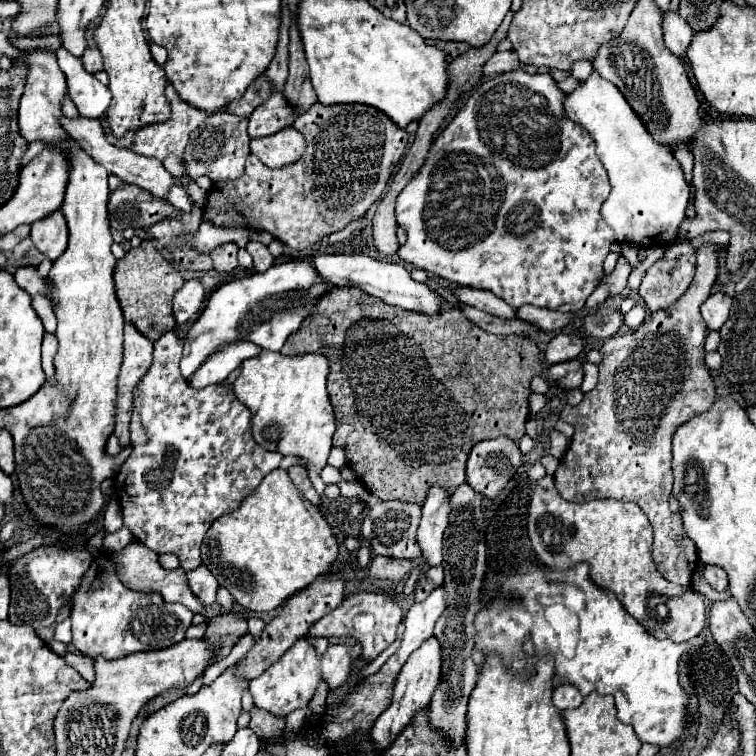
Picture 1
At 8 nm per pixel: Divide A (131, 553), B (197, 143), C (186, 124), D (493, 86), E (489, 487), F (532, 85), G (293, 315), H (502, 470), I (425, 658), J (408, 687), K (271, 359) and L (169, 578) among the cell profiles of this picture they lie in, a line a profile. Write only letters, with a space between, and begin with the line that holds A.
A L
B
C
D F
E H
G
I J
K

